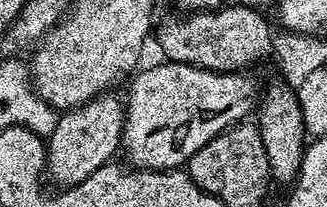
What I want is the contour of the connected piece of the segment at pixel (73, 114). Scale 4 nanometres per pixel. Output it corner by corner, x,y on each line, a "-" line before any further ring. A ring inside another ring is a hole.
105,92
97,94
86,104
73,106
71,110
63,111
56,119
56,127
52,134
46,138
48,160
47,173
52,174
56,182
61,182
61,187
76,186
86,176
98,172
113,161
112,158
122,146
124,135
124,108
125,103
115,98
115,93

